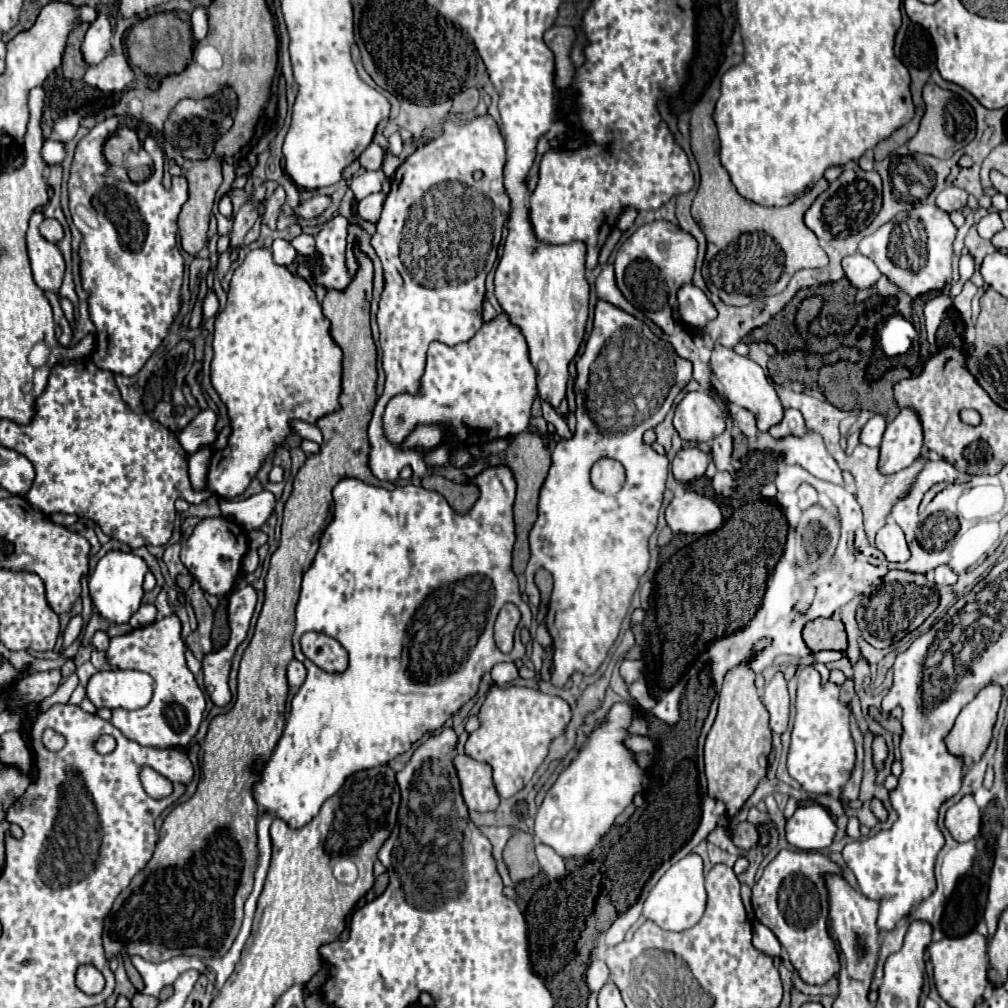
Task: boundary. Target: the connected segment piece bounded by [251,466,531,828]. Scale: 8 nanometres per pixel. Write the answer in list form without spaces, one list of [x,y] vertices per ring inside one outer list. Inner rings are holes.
[[[507,466],[487,468],[477,478],[481,478],[481,480],[475,480],[475,484],[479,484],[479,488],[481,488],[481,496],[475,502],[475,506],[465,514],[457,514],[455,510],[452,510],[447,500],[439,492],[413,484],[396,487],[395,490],[389,492],[385,488],[365,484],[357,478],[345,478],[335,486],[335,490],[333,490],[333,502],[335,502],[333,520],[329,522],[329,526],[325,528],[325,532],[319,540],[319,550],[317,550],[315,560],[307,568],[307,572],[303,574],[303,588],[301,588],[301,596],[297,602],[297,628],[293,634],[293,650],[295,650],[295,658],[301,660],[307,668],[307,682],[303,682],[303,686],[299,688],[299,692],[291,700],[291,716],[287,718],[283,736],[279,738],[269,760],[261,766],[261,770],[259,770],[261,776],[251,788],[251,796],[259,806],[259,814],[277,816],[291,828],[301,828],[301,826],[309,824],[313,820],[313,816],[319,812],[321,804],[327,798],[331,798],[333,794],[337,794],[337,790],[343,786],[343,782],[351,774],[387,764],[395,756],[407,752],[413,742],[417,742],[427,732],[439,730],[447,722],[449,716],[453,716],[465,702],[469,702],[477,694],[479,682],[485,672],[489,672],[499,662],[513,662],[513,660],[523,658],[525,655],[525,645],[521,641],[520,632],[522,628],[529,628],[531,610],[521,600],[517,576],[511,570],[511,550],[513,550],[513,542],[515,542],[515,530],[513,530],[515,480],[513,480],[511,470],[507,470]],[[507,602],[515,604],[521,610],[521,625],[517,627],[514,634],[513,650],[509,654],[503,654],[493,640],[493,624],[495,624],[499,610]],[[309,630],[335,638],[349,652],[347,672],[329,674],[329,672],[323,672],[319,666],[315,666],[309,658],[305,658],[305,654],[301,652],[301,646],[299,646],[299,638]]]

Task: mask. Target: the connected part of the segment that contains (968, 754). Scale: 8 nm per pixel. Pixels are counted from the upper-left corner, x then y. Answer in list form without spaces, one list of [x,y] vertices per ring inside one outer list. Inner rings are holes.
[[[999,684],[985,686],[975,700],[961,710],[951,734],[947,736],[949,750],[967,758],[967,764],[977,762],[991,742],[991,730],[997,718],[1001,696],[1003,688]]]

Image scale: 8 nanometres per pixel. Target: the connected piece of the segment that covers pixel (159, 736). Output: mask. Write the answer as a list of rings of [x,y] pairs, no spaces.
[[[167,616],[159,622],[111,638],[107,650],[109,664],[119,670],[141,670],[155,680],[151,702],[139,710],[113,710],[111,724],[129,740],[151,748],[185,748],[199,730],[205,710],[205,696],[185,664],[185,644],[181,640],[181,622],[177,616]]]

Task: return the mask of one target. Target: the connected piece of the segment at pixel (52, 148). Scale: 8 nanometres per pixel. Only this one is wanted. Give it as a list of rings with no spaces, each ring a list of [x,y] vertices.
[[[45,140],[41,156],[47,164],[61,164],[65,158],[65,146],[61,142],[53,142],[53,140]]]

